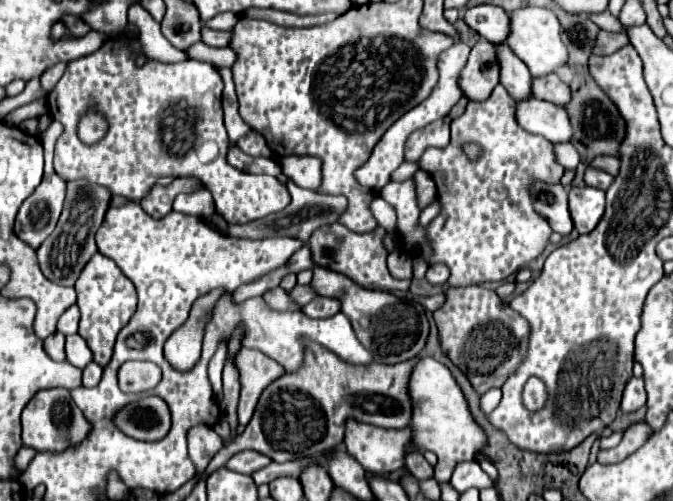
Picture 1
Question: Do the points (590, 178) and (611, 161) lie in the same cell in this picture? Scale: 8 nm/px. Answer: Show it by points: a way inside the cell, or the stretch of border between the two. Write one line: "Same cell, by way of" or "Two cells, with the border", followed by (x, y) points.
Two cells, with the border (590, 167), (604, 170), (604, 172), (608, 172), (608, 174), (611, 174), (615, 177)

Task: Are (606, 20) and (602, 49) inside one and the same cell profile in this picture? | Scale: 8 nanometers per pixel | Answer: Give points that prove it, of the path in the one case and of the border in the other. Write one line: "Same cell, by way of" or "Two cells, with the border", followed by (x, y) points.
Two cells, with the border (601, 29), (613, 33), (627, 34)

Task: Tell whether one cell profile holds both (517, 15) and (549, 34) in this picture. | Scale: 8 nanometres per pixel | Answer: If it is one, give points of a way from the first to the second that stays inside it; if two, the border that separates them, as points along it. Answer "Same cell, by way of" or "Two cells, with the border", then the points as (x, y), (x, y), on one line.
Same cell, by way of (533, 22)

